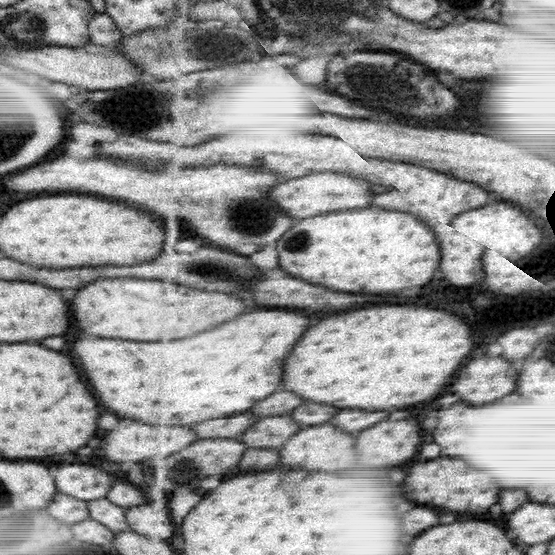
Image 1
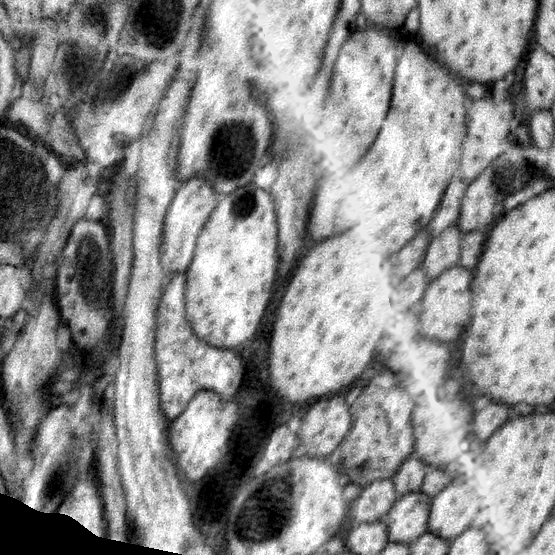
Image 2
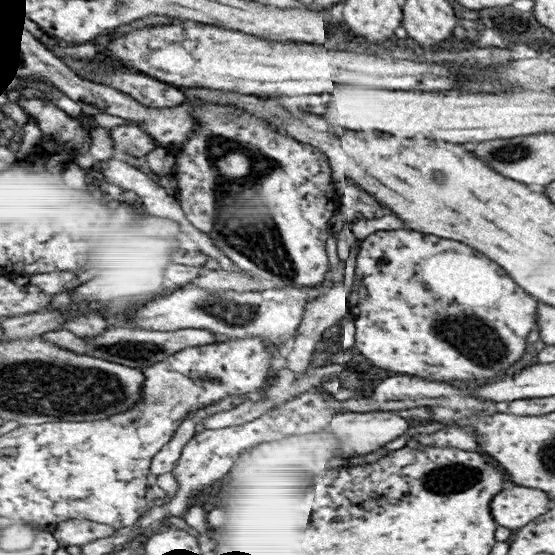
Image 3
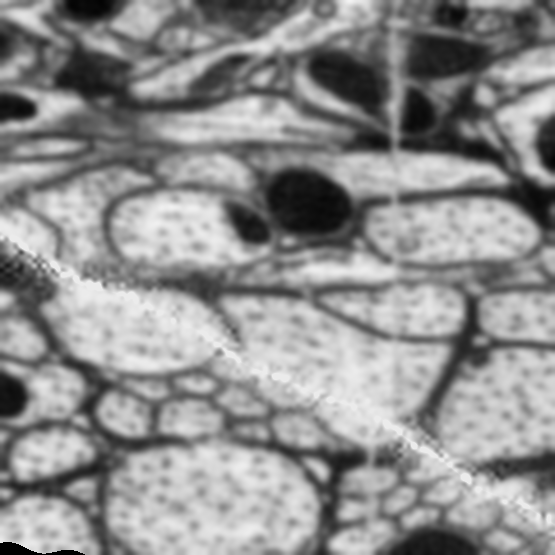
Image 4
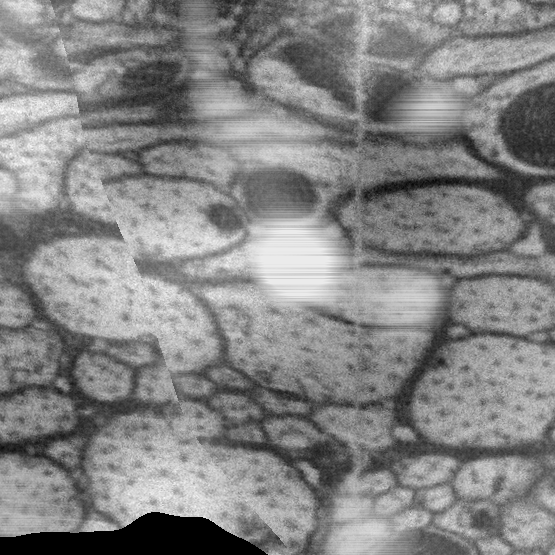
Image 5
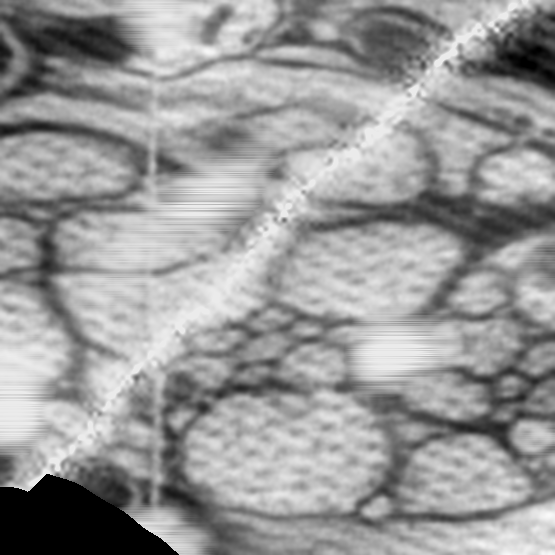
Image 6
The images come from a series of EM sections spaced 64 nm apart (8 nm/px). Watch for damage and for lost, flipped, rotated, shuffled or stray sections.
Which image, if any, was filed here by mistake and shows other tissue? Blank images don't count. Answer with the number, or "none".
3

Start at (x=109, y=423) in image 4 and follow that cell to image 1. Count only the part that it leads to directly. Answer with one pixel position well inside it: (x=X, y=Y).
(x=391, y=444)

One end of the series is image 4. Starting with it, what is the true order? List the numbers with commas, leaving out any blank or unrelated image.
4, 5, 2, 1, 6

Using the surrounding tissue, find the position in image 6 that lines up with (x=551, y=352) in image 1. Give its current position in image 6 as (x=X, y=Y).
(x=551, y=262)

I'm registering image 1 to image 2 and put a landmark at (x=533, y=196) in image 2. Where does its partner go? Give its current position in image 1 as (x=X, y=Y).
(x=198, y=503)

